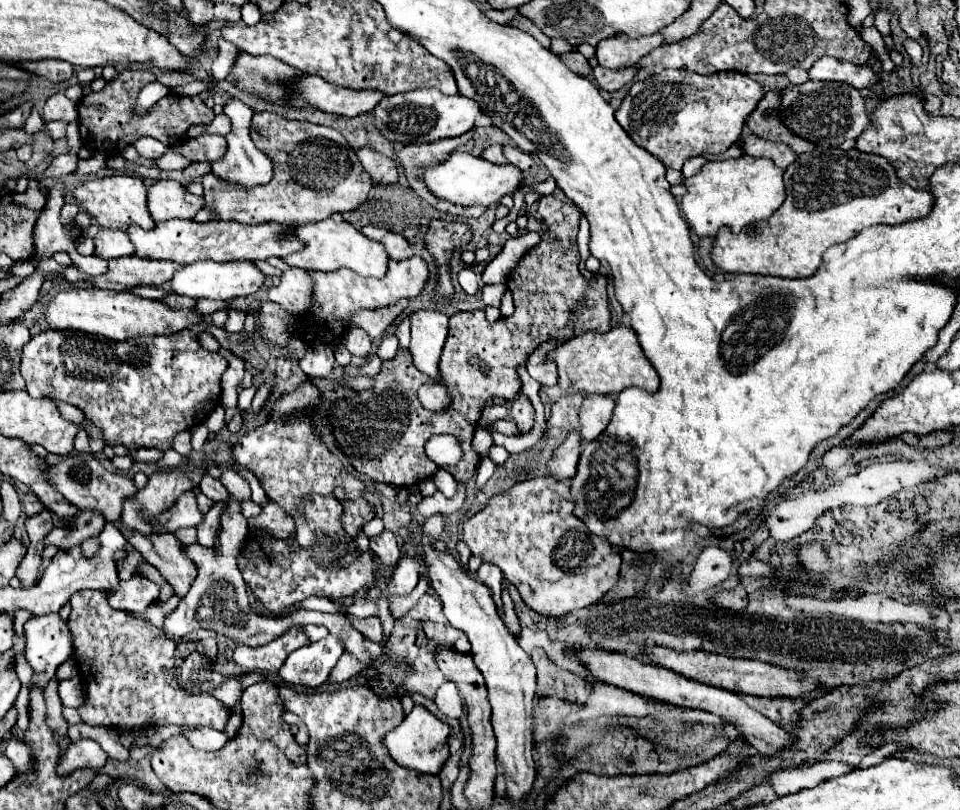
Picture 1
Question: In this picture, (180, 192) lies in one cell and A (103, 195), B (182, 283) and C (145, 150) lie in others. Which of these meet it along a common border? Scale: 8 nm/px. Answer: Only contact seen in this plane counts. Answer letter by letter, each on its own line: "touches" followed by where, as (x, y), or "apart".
A: touches (147, 206)
B: apart
C: apart

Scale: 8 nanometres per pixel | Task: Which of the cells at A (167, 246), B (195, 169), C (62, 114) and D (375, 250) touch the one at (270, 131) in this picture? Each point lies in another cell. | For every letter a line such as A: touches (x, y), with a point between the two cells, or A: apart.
A: touches (255, 223)
B: touches (204, 174)
C: apart
D: touches (312, 221)

